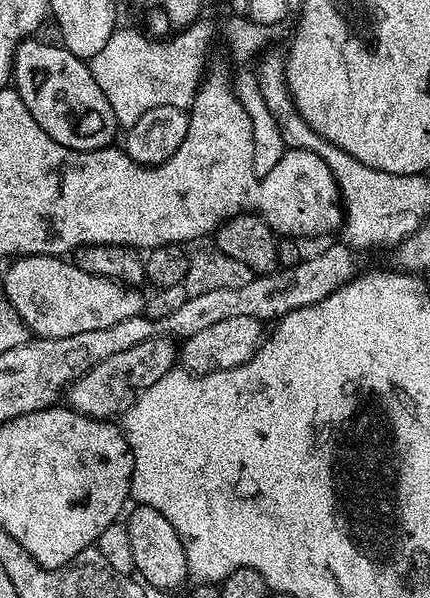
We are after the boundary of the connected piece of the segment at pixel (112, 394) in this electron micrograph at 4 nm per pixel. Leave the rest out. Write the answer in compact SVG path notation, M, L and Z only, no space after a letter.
M169 337L140 341L140 345L132 345L132 349L112 353L108 361L100 361L96 366L88 368L79 379L74 380L68 391L69 406L90 419L110 421L121 417L138 399L138 395L144 393L144 389L156 385L160 377L175 370L179 355L175 340Z

